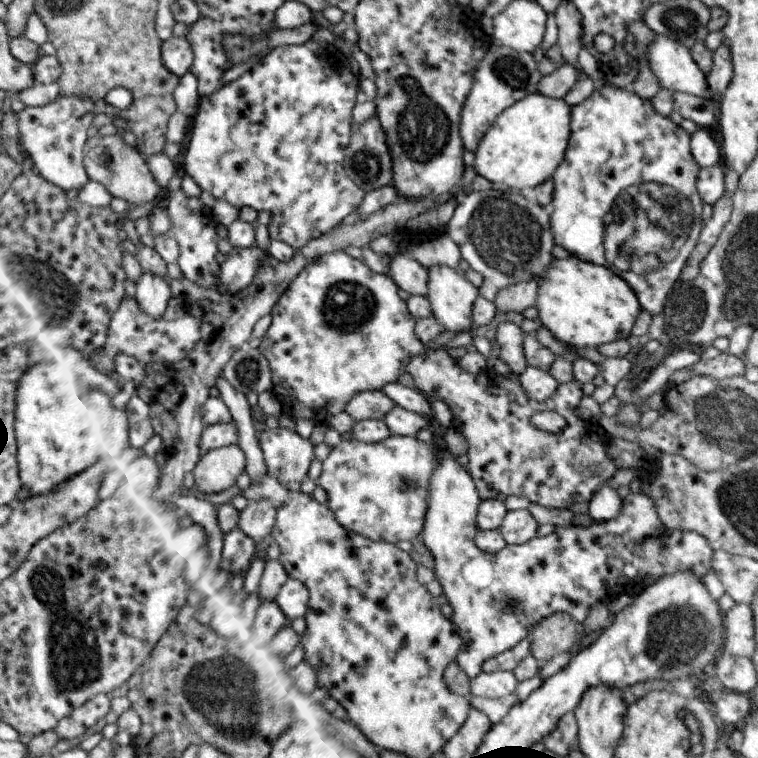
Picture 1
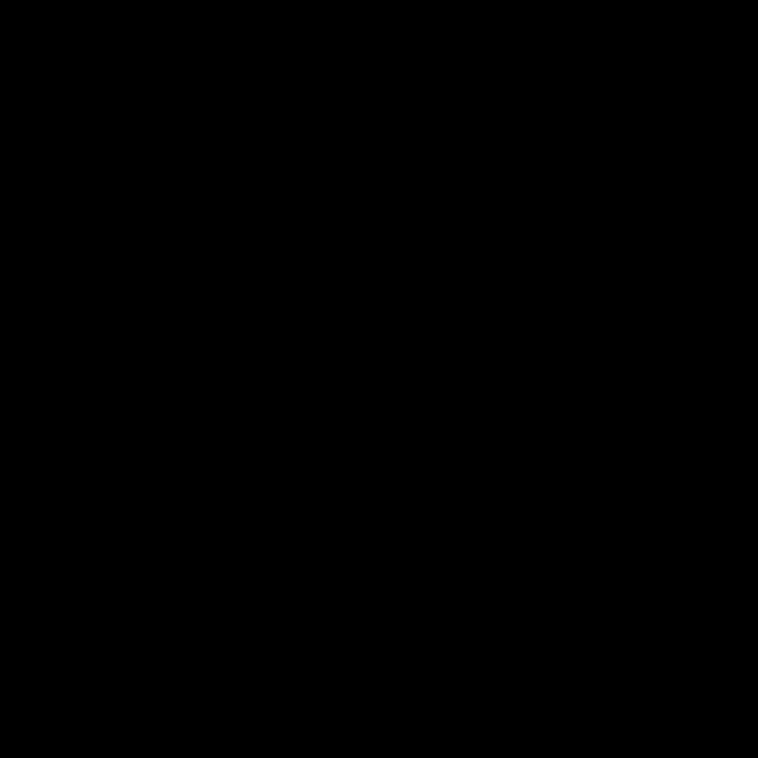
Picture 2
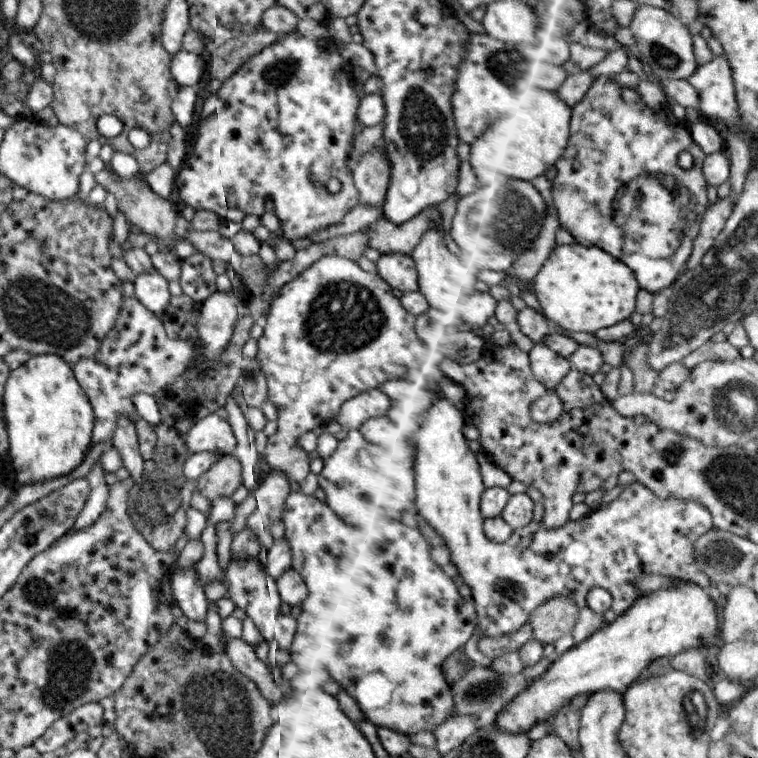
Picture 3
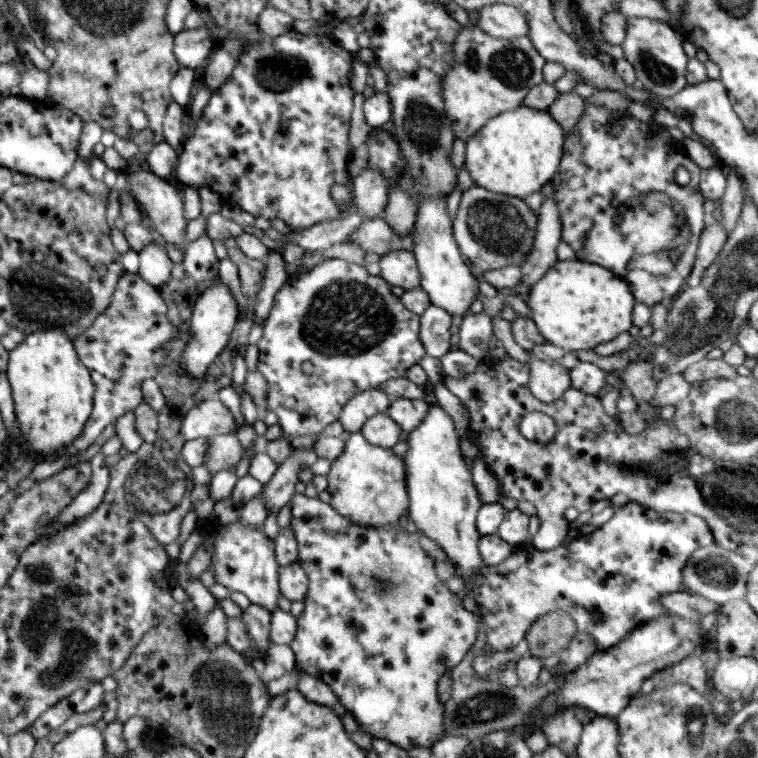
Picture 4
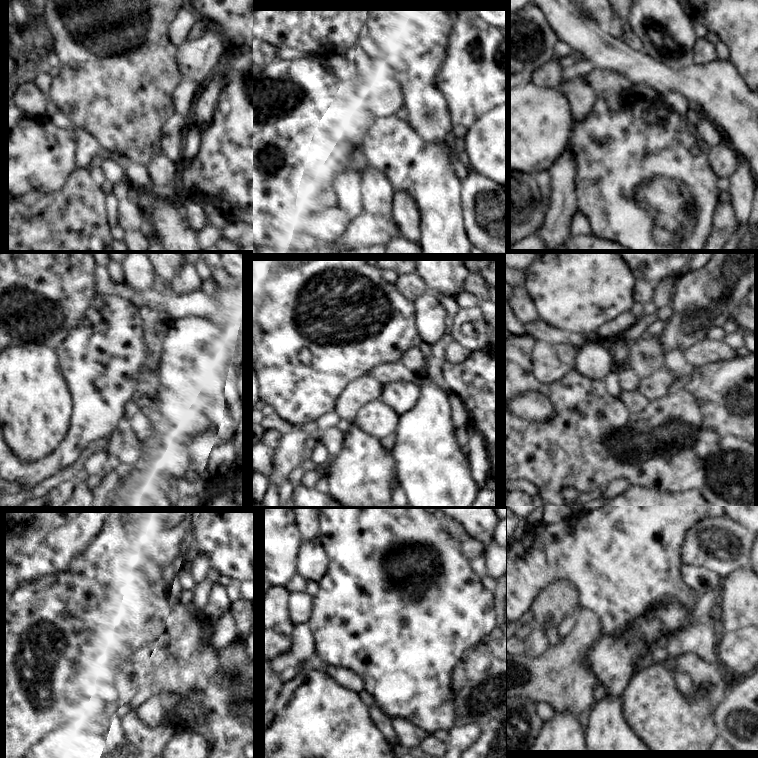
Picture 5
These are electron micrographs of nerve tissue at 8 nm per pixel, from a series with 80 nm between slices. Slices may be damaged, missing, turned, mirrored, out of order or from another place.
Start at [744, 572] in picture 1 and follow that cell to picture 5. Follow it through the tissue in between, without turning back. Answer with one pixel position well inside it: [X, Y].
[719, 544]

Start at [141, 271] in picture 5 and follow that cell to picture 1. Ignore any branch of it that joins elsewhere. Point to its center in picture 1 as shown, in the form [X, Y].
[153, 294]

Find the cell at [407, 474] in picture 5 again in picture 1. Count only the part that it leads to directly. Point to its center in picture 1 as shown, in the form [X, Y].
[498, 598]

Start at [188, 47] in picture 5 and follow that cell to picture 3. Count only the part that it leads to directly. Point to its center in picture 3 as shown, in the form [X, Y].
[187, 69]

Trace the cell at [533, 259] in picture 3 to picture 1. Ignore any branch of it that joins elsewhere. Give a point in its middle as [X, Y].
[514, 299]

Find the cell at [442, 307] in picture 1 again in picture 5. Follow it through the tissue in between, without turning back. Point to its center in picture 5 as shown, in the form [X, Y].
[423, 169]

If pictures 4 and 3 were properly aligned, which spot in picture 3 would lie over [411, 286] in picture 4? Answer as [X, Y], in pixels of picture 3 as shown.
[408, 285]

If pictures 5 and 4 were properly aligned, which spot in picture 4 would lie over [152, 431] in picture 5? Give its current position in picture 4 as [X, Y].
[168, 411]

